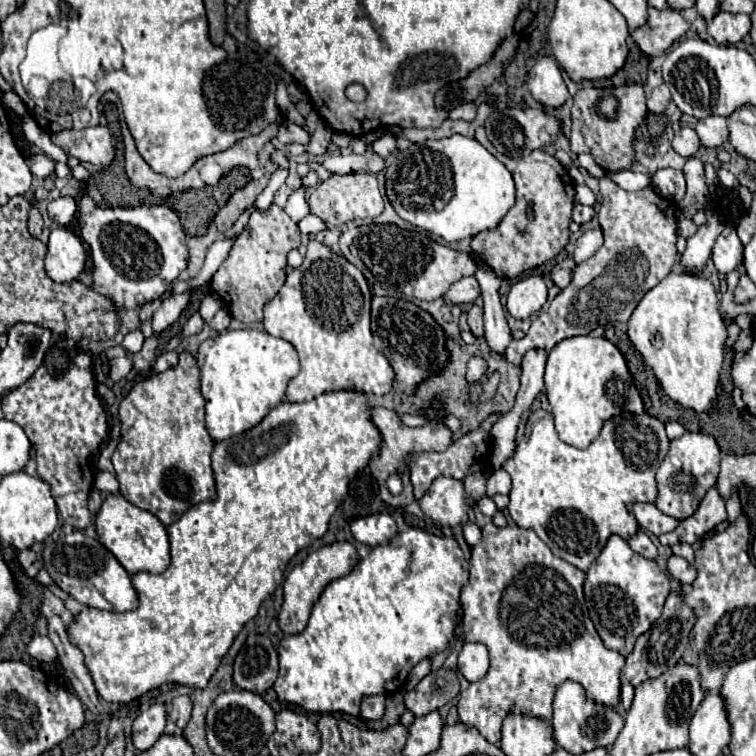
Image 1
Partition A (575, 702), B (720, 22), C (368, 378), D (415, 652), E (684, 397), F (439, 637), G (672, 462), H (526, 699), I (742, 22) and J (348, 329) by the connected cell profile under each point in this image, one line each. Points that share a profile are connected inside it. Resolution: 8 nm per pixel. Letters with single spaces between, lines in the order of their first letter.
A
B I
C J
D F
E
G
H

